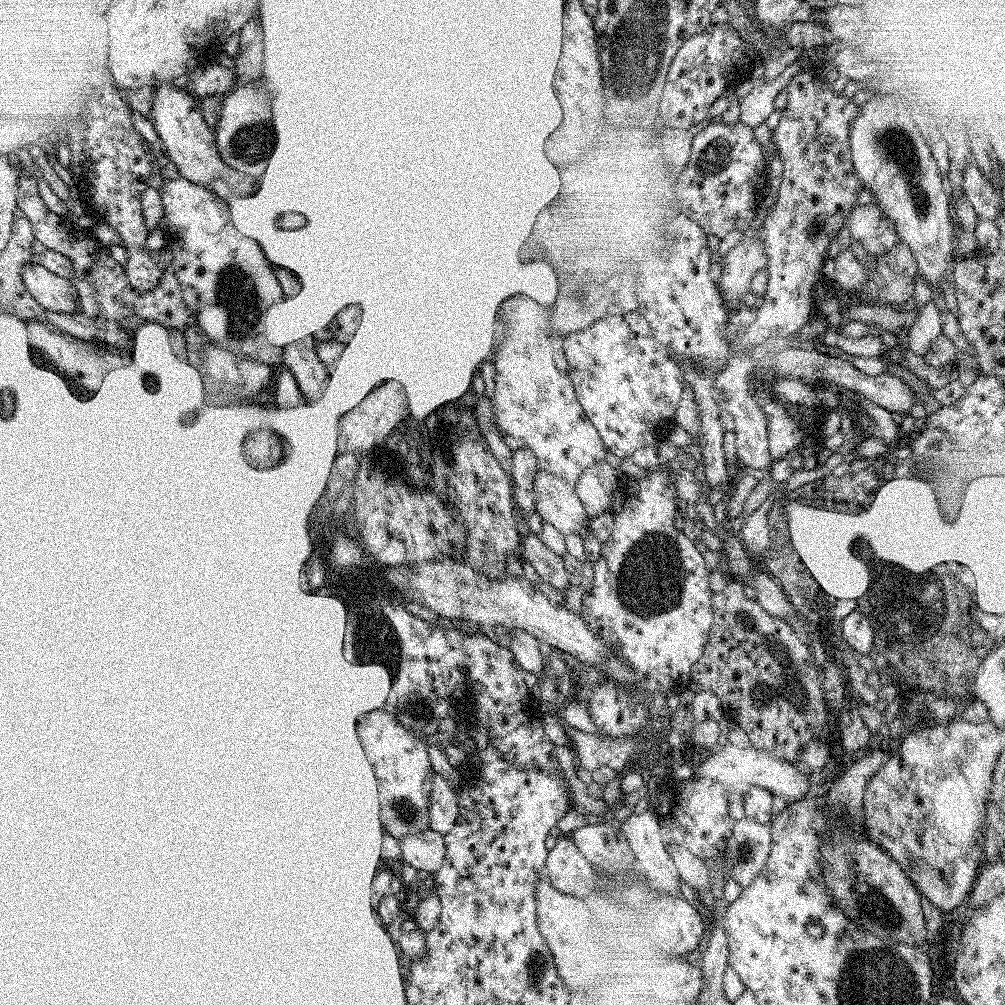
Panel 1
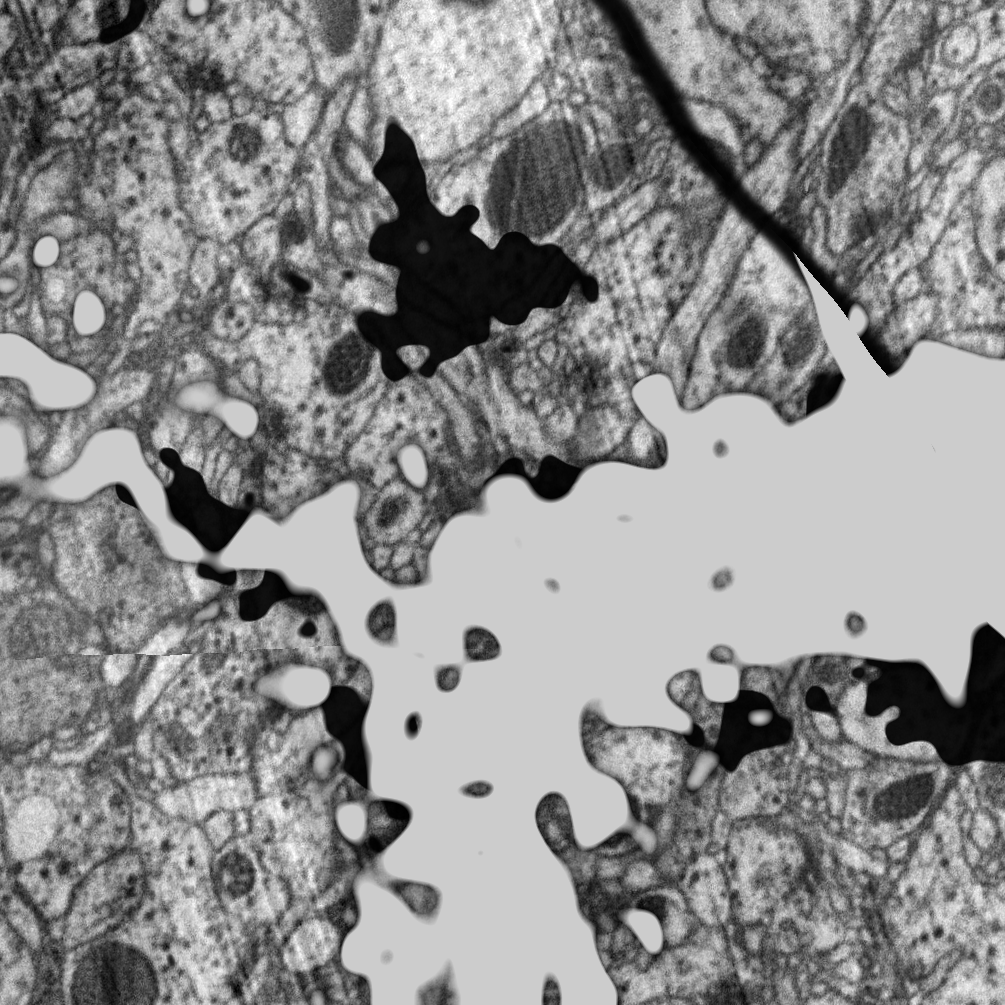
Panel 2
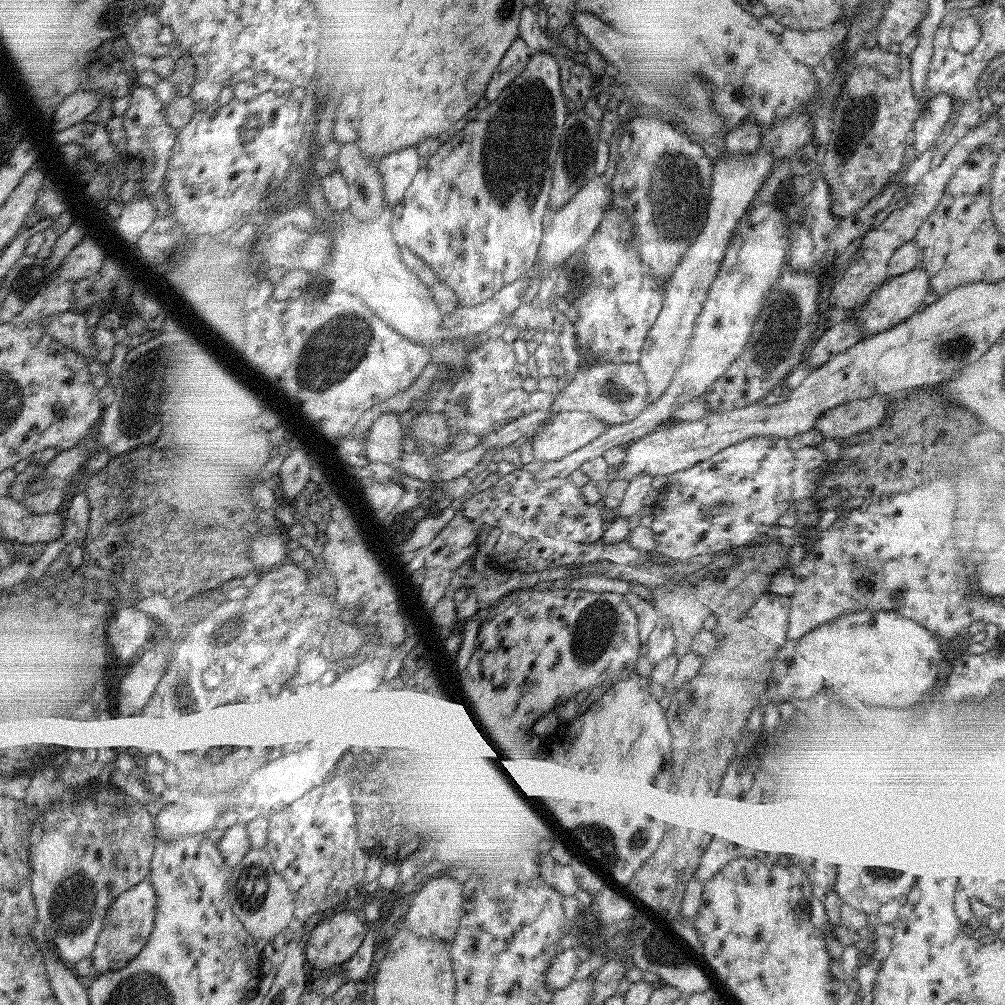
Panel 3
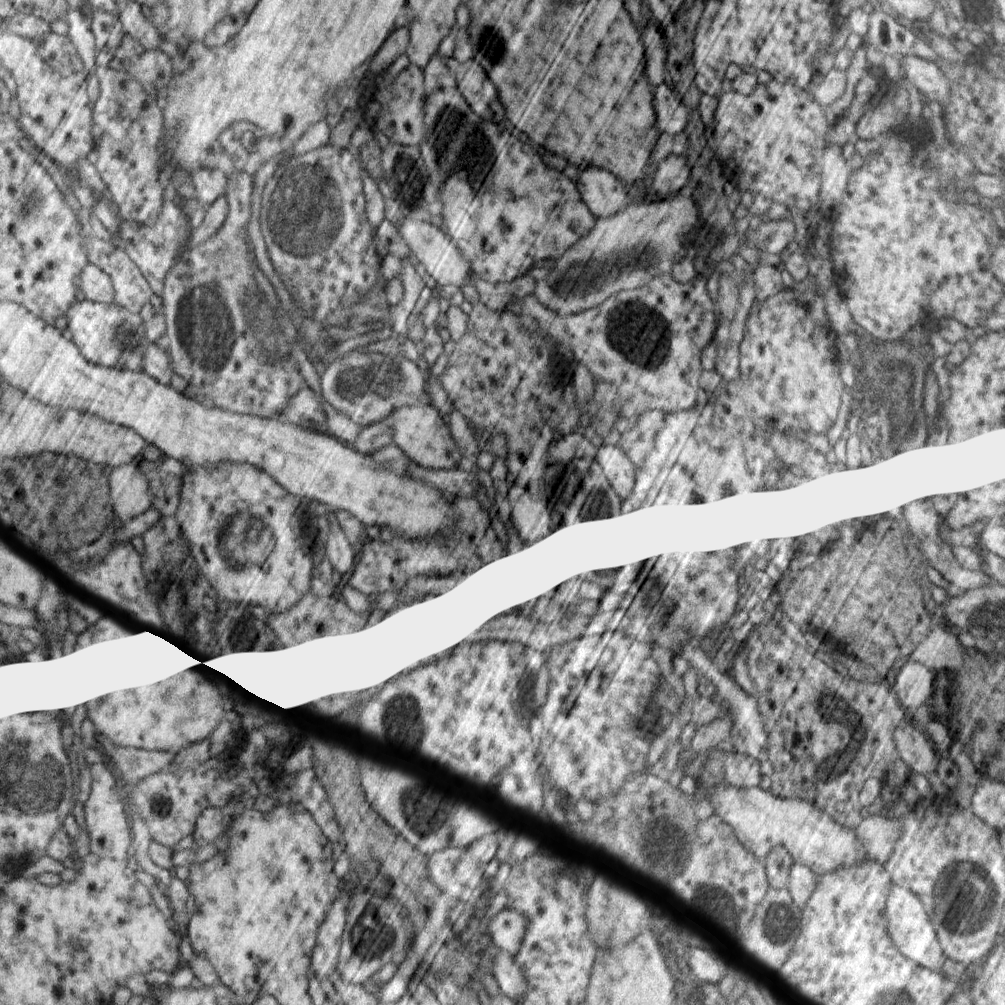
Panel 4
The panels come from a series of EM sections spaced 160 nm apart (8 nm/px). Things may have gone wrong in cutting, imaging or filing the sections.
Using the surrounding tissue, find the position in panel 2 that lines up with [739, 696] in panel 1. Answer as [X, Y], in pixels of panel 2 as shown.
[256, 714]

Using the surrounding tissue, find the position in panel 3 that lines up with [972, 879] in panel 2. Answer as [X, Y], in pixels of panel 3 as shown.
[975, 939]

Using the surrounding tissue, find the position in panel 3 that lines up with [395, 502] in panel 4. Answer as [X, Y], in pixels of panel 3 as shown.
[562, 489]

